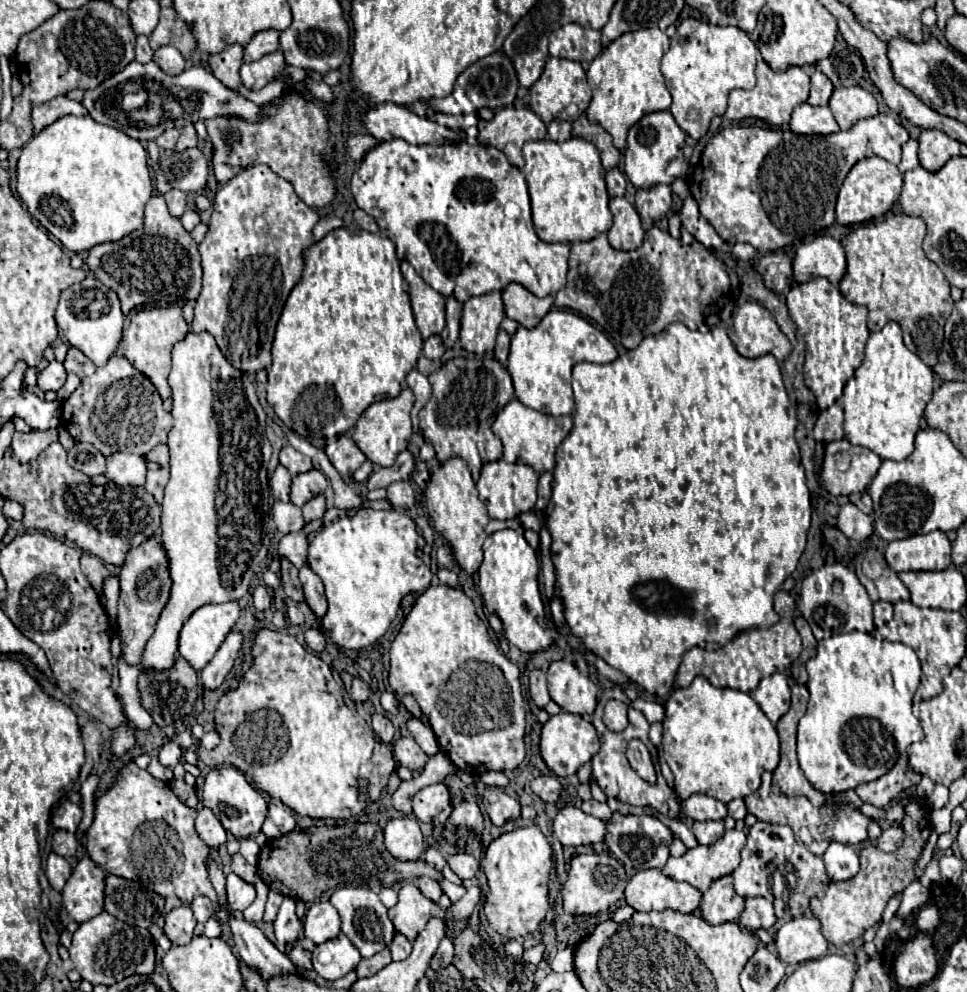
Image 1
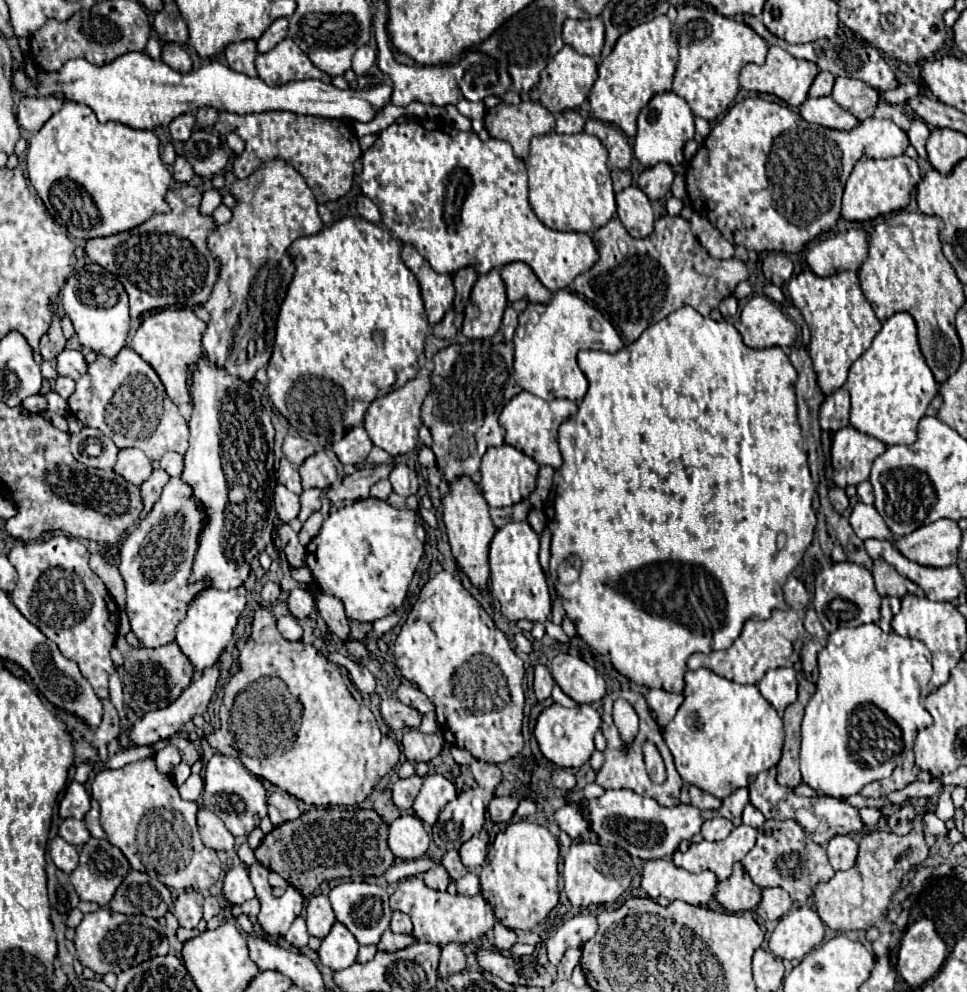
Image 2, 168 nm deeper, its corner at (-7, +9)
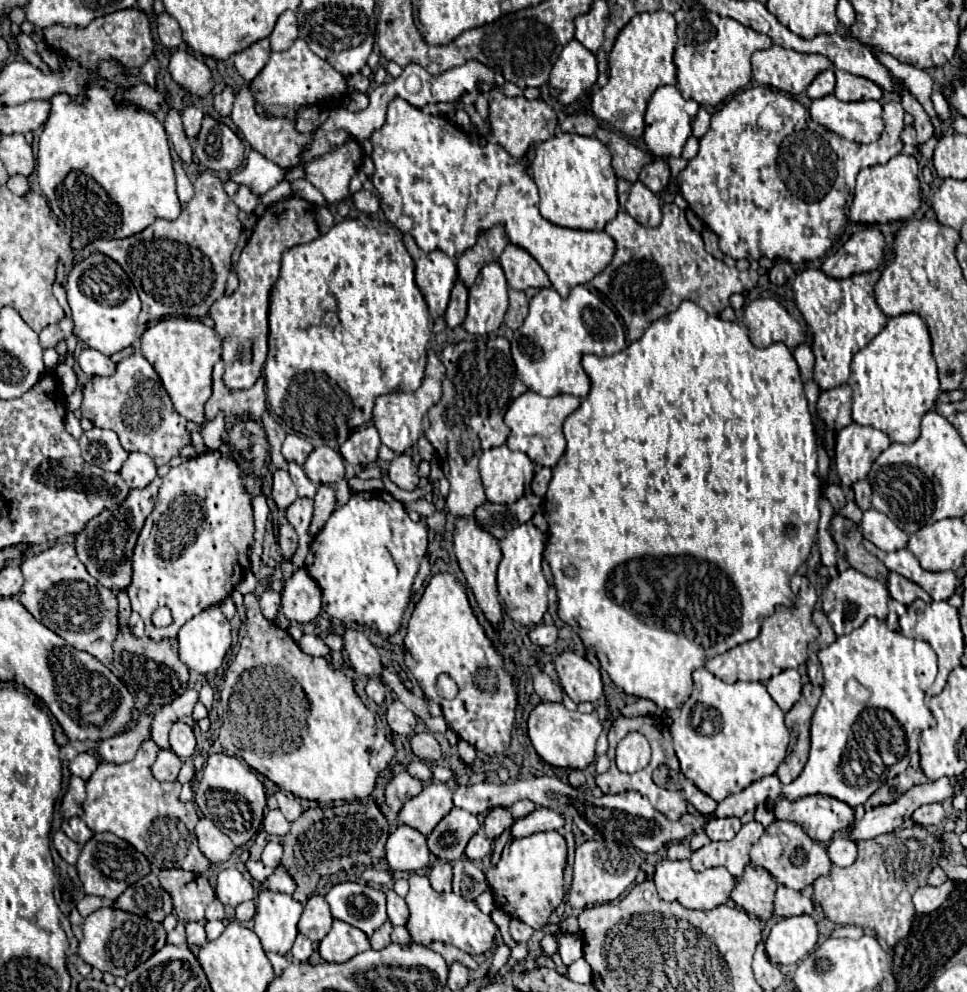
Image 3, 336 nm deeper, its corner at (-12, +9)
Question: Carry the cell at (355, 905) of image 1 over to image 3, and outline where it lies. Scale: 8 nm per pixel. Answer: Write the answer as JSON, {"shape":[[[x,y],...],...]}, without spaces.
{"shape":[[[360,883],[334,885],[328,891],[326,901],[330,905],[334,919],[340,919],[364,931],[368,937],[372,937],[372,933],[388,921],[384,891],[378,891],[370,885]]]}

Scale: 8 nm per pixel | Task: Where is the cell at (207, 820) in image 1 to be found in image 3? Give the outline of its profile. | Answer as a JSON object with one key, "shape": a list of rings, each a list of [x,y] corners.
{"shape":[[[200,819],[196,825],[196,837],[200,843],[200,851],[212,861],[212,863],[222,863],[234,853],[234,843],[224,835],[212,819]]]}

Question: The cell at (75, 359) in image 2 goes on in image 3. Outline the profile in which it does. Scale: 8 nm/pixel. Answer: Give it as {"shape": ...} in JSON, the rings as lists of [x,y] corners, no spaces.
{"shape":[[[84,349],[80,355],[78,355],[78,367],[88,375],[112,375],[114,373],[114,363],[110,361],[110,357],[102,355],[100,351],[96,349]]]}

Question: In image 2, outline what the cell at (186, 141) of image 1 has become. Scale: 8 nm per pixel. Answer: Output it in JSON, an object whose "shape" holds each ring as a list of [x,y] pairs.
{"shape":[[[201,107],[201,109],[197,111],[197,125],[199,125],[201,129],[213,127],[213,123],[217,121],[217,115],[219,115],[217,109],[213,109],[213,107]]]}

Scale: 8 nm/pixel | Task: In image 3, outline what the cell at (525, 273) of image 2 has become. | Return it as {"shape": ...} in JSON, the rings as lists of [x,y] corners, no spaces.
{"shape":[[[508,245],[504,249],[504,253],[500,255],[500,265],[504,269],[510,289],[526,291],[528,287],[534,289],[550,287],[550,279],[544,273],[544,269],[538,265],[538,261],[528,251],[516,245]]]}

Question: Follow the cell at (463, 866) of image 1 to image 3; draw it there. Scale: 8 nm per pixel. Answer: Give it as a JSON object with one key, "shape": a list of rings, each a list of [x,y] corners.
{"shape":[[[480,829],[468,843],[466,847],[466,857],[472,861],[482,861],[484,857],[488,857],[492,853],[492,841],[484,835],[484,831]]]}

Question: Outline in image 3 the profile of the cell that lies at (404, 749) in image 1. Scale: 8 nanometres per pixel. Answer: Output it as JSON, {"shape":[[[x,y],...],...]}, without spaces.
{"shape":[[[428,731],[426,733],[412,735],[410,745],[412,745],[414,755],[420,757],[422,761],[426,761],[426,763],[432,763],[432,761],[438,761],[440,759],[440,745],[434,739],[434,735],[428,733]]]}

